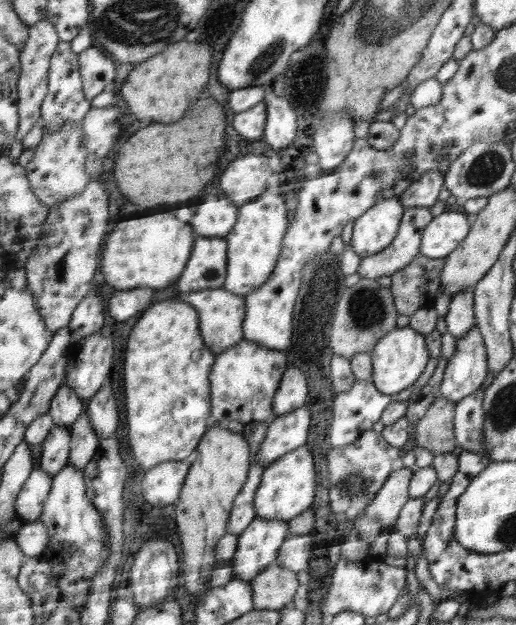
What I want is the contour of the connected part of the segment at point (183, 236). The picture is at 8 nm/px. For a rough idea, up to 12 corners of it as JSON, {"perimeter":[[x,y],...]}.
{"perimeter":[[173,212],[115,226],[99,274],[117,290],[181,276],[194,228]]}

